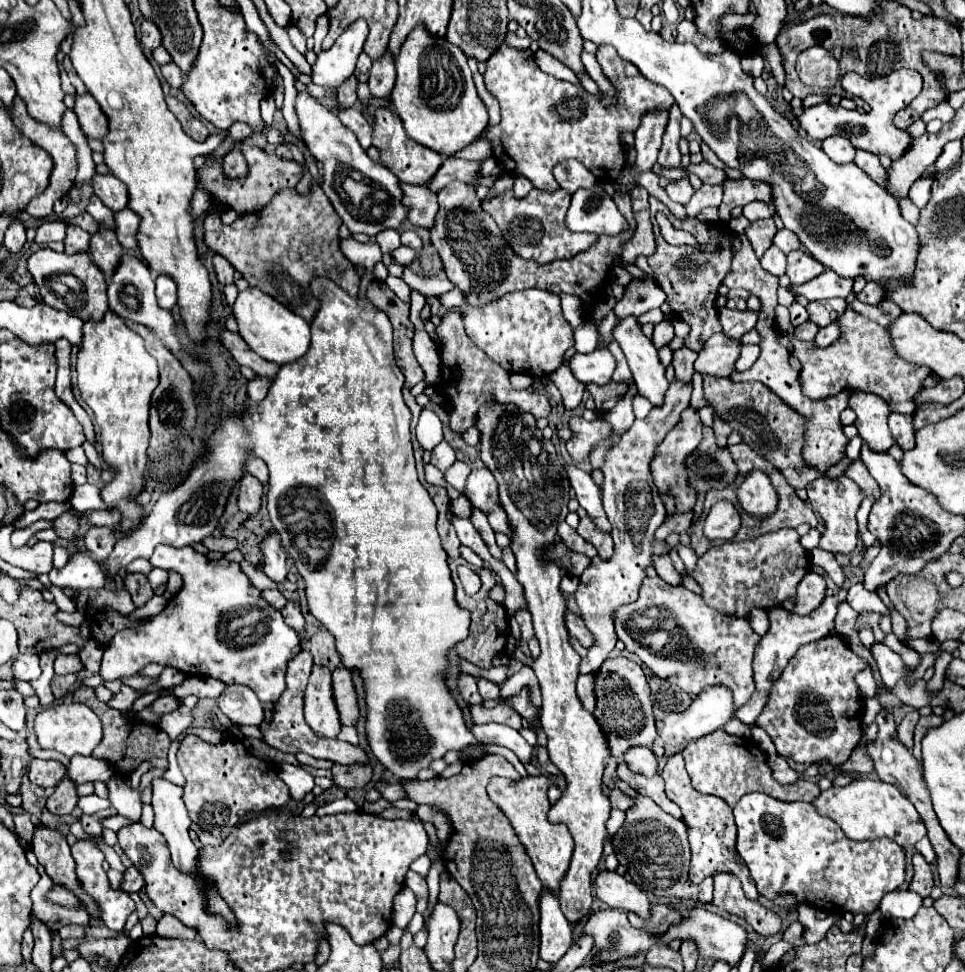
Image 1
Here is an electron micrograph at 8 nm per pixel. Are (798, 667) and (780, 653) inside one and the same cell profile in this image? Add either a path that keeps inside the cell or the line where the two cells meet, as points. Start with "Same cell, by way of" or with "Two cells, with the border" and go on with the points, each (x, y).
Two cells, with the border (770, 696), (774, 683), (781, 677), (782, 671), (787, 667), (789, 660), (793, 659), (797, 650), (800, 650), (800, 647), (805, 644), (825, 638)

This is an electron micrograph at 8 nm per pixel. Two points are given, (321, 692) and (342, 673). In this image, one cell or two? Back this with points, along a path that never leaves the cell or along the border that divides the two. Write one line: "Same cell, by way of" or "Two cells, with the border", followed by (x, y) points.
Two cells, with the border (332, 672), (333, 698), (335, 701), (335, 706), (337, 707), (339, 713), (340, 723), (342, 725)

